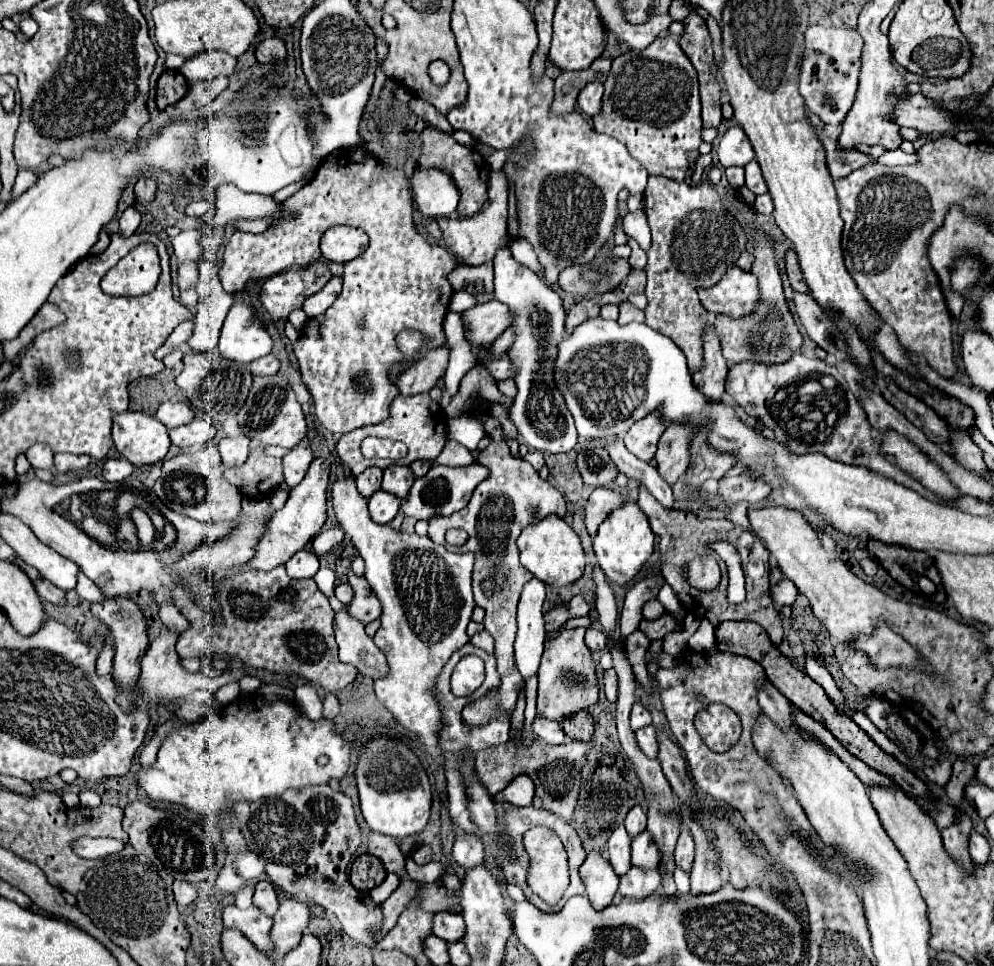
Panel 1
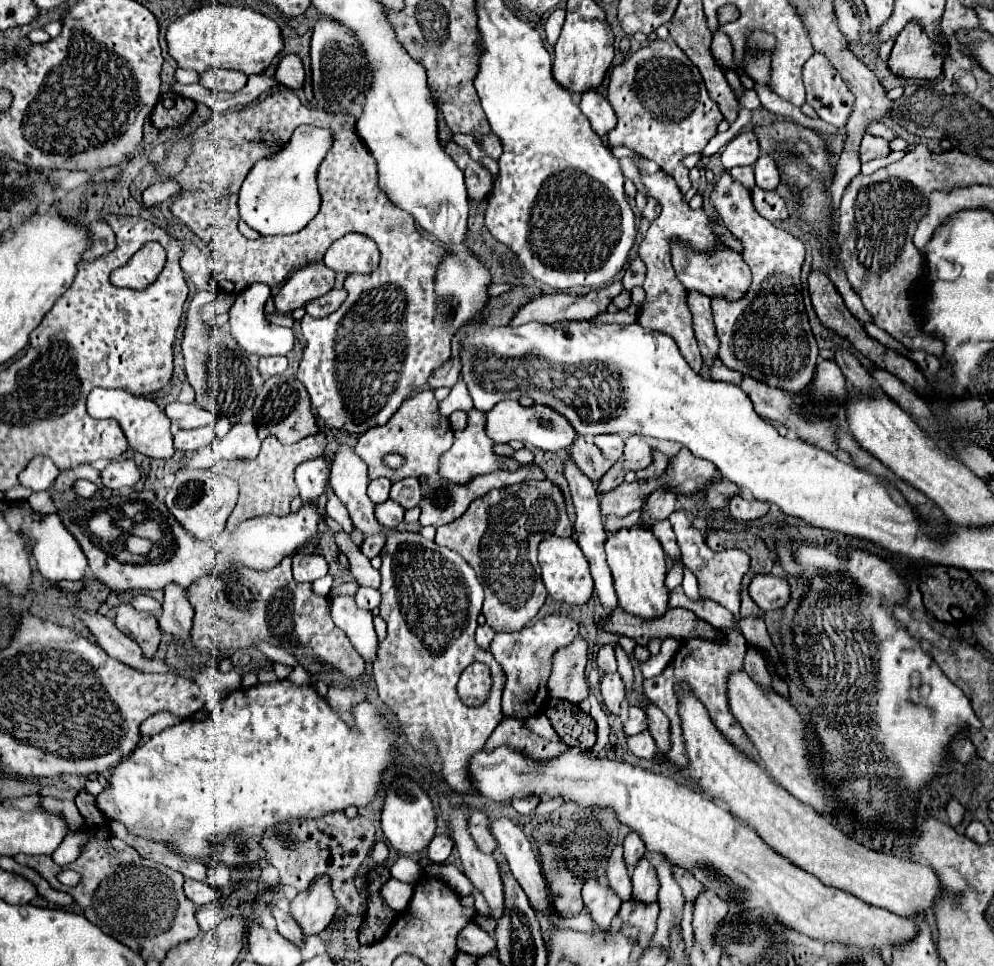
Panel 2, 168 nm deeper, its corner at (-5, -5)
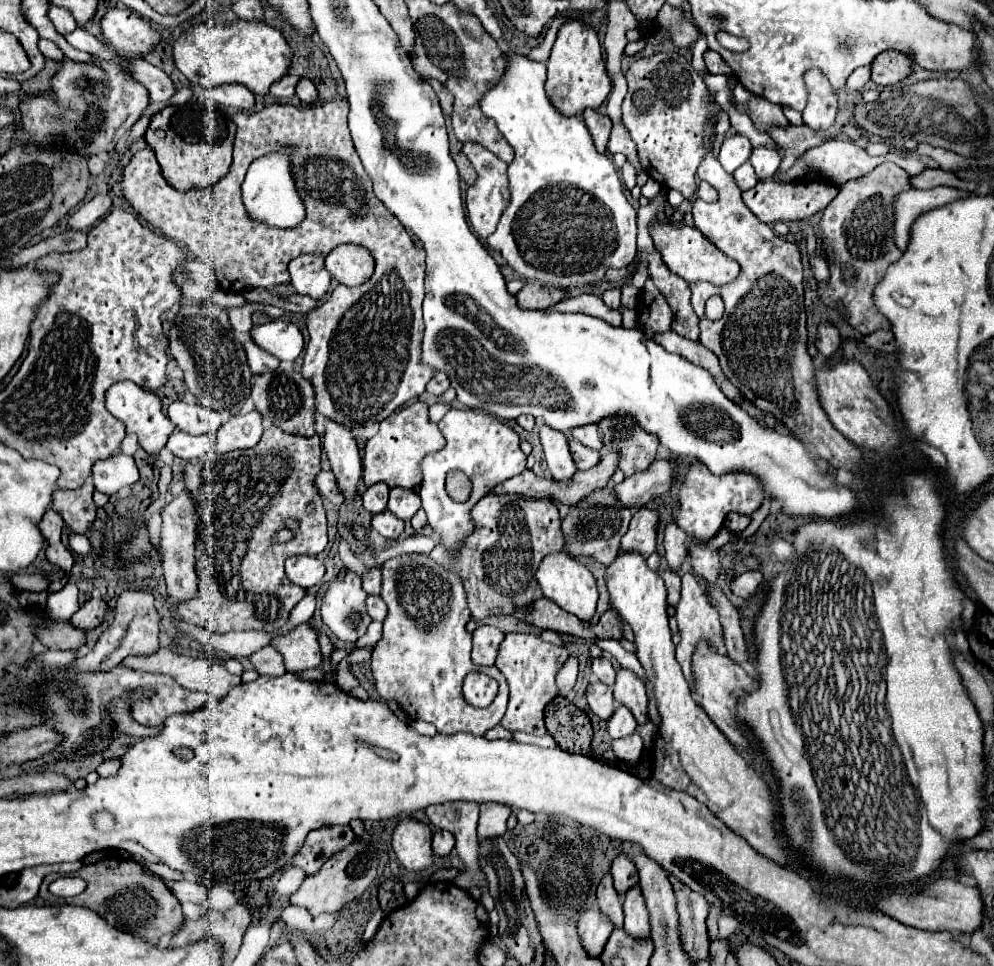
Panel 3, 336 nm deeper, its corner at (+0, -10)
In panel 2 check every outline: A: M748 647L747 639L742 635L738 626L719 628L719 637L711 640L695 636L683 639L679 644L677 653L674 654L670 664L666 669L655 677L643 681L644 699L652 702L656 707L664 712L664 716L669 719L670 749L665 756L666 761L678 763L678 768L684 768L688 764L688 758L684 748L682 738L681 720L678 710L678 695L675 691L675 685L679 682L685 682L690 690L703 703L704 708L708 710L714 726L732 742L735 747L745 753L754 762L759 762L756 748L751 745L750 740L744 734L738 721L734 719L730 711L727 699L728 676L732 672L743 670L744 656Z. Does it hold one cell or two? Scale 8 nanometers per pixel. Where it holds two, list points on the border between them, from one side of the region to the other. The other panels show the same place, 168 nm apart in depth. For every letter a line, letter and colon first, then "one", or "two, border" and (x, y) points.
A: one

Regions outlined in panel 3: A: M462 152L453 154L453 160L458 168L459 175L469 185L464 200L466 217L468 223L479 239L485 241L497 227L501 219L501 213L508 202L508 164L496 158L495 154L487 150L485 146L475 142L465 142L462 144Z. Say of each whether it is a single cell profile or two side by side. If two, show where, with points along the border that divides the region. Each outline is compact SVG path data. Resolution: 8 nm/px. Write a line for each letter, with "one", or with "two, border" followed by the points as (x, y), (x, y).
A: two, border (462, 152), (476, 172), (476, 179), (469, 186)

